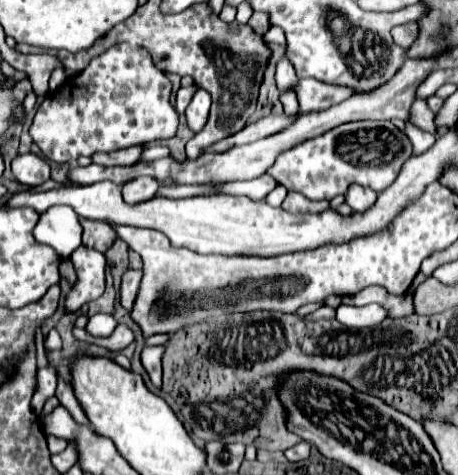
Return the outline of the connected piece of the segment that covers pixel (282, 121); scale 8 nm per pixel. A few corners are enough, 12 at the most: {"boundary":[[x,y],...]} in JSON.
{"boundary":[[273,116],[247,124],[203,152],[225,152],[283,130],[295,116]]}

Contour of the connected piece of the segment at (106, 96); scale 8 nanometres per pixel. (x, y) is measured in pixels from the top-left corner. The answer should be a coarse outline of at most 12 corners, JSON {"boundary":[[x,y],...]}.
{"boundary":[[121,42],[39,104],[29,134],[69,162],[167,140],[171,82]]}

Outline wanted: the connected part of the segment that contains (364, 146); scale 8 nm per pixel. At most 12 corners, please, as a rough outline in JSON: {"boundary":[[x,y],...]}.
{"boundary":[[393,122],[341,124],[267,172],[309,200],[383,192],[411,154]]}

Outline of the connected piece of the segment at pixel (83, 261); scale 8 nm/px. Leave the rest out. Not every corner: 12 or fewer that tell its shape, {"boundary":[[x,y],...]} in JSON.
{"boundary":[[81,246],[71,254],[77,280],[65,314],[81,310],[105,290],[105,256]]}

